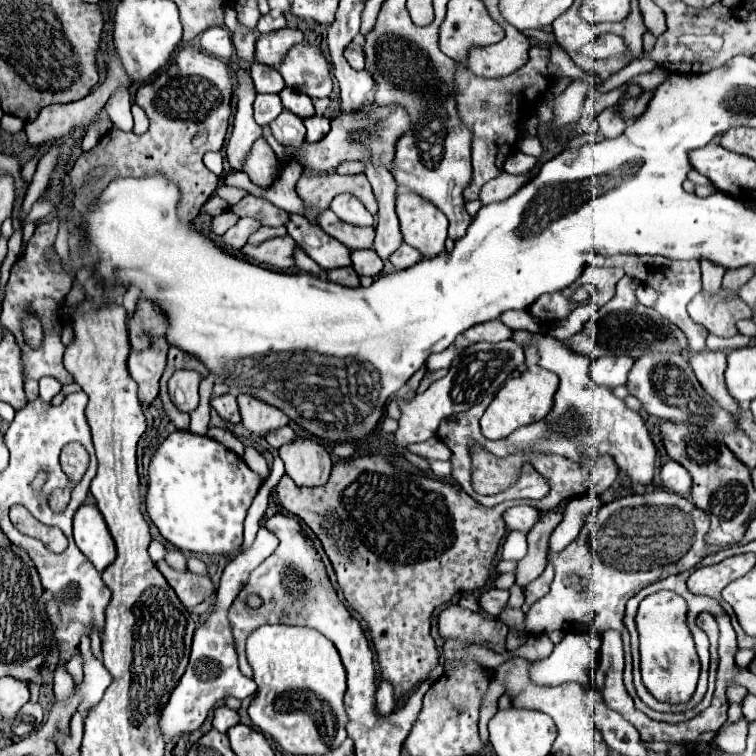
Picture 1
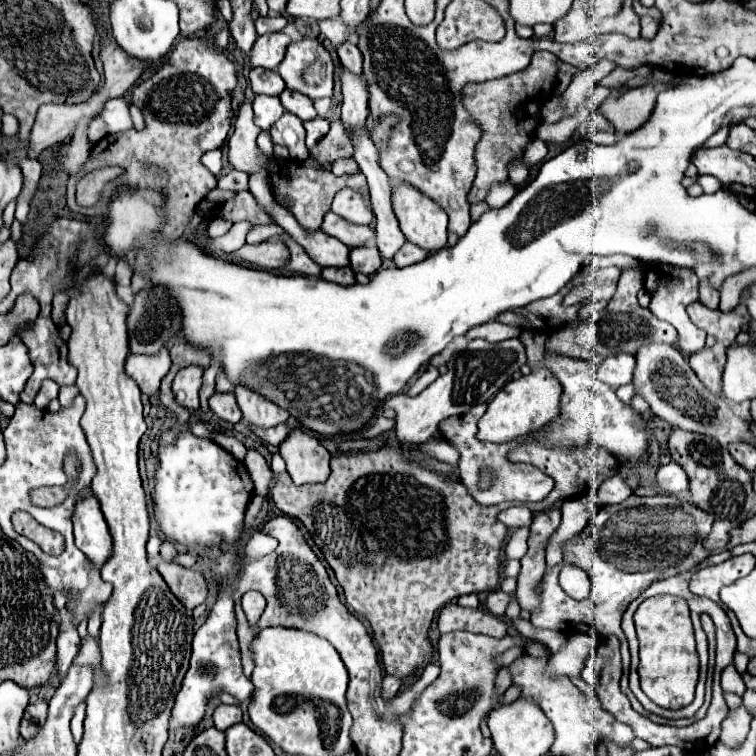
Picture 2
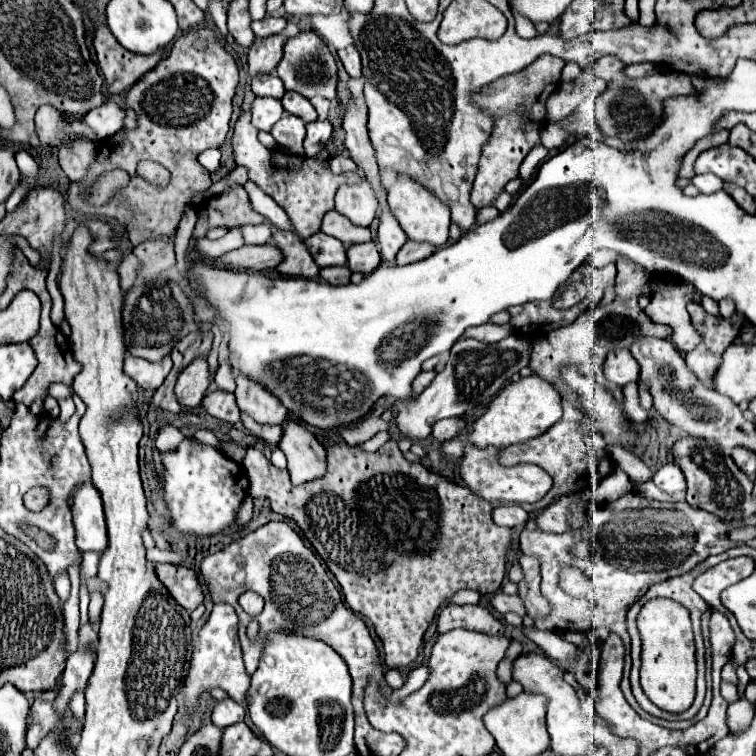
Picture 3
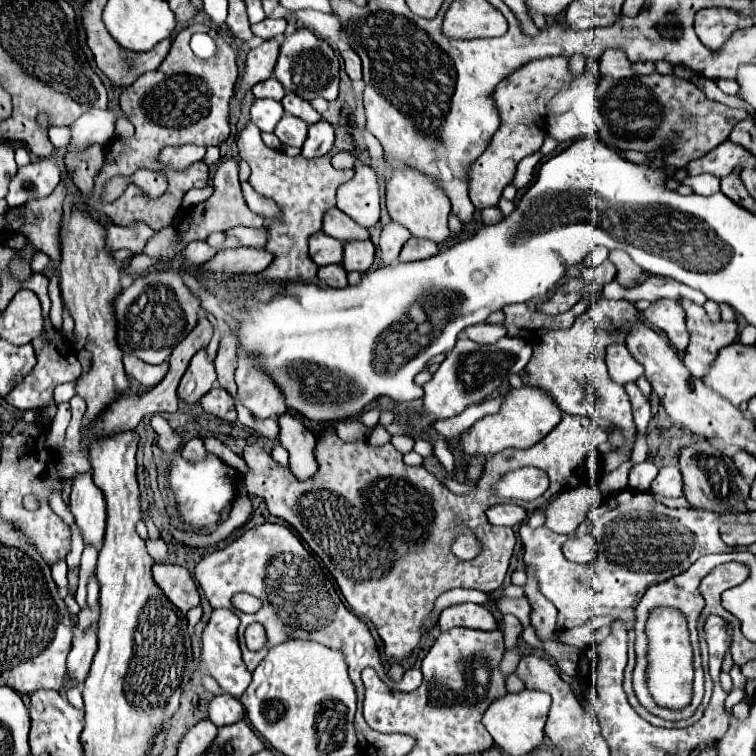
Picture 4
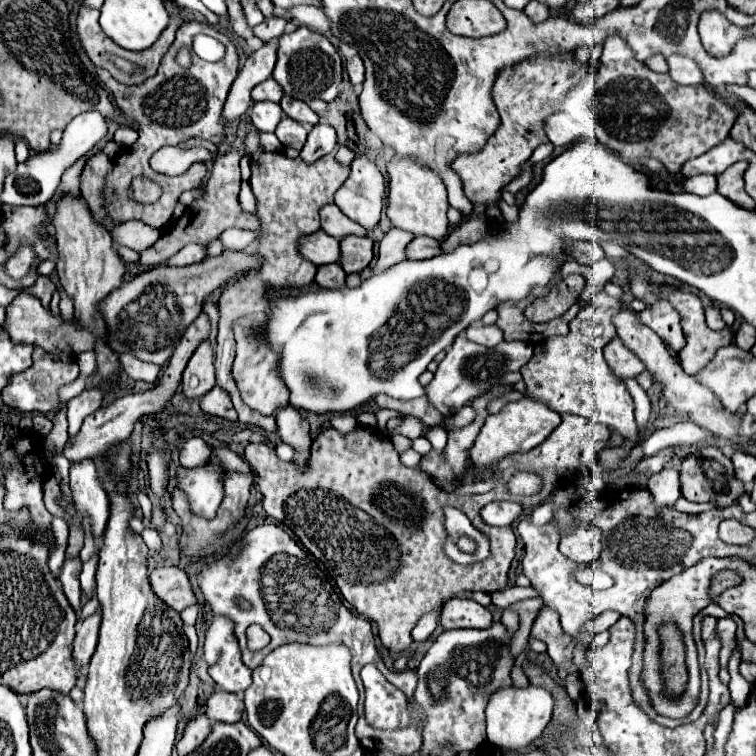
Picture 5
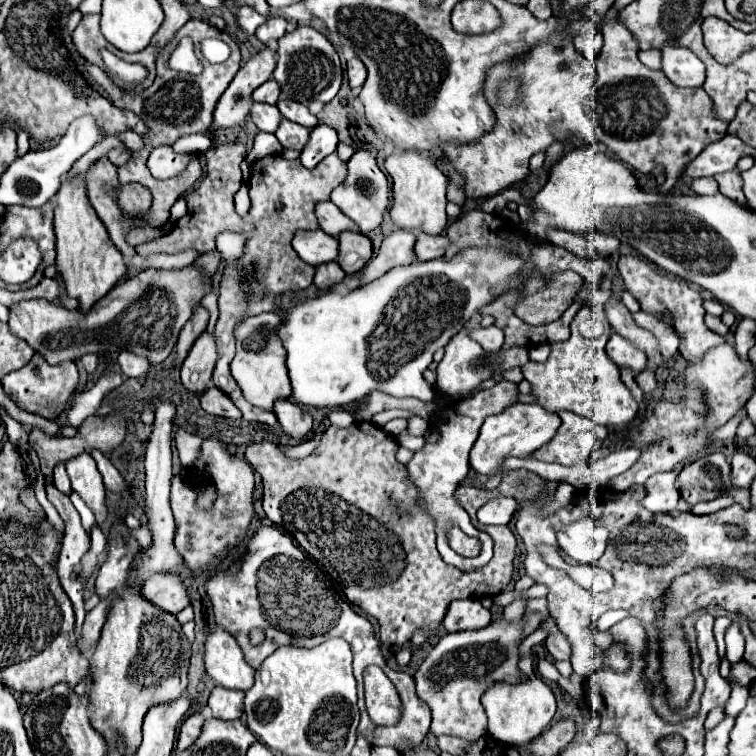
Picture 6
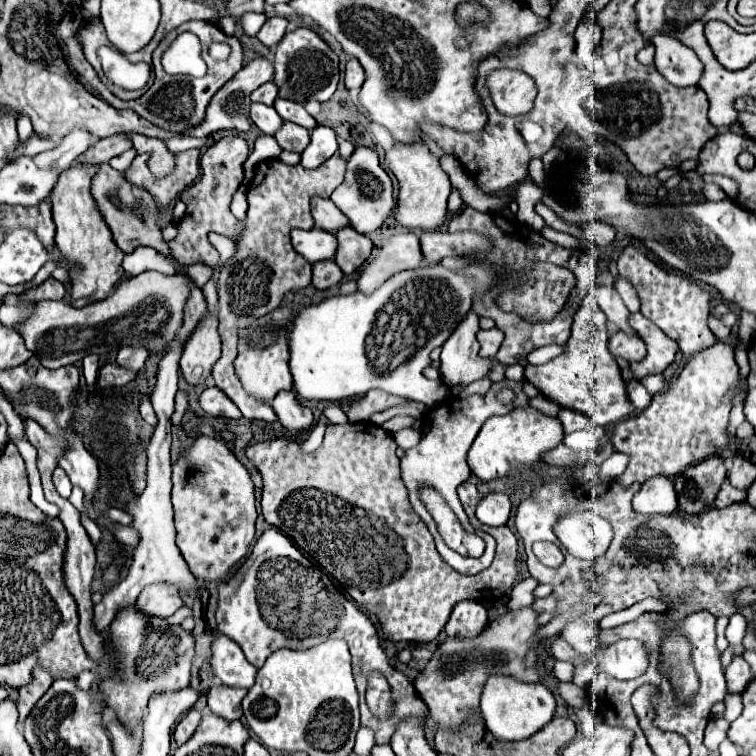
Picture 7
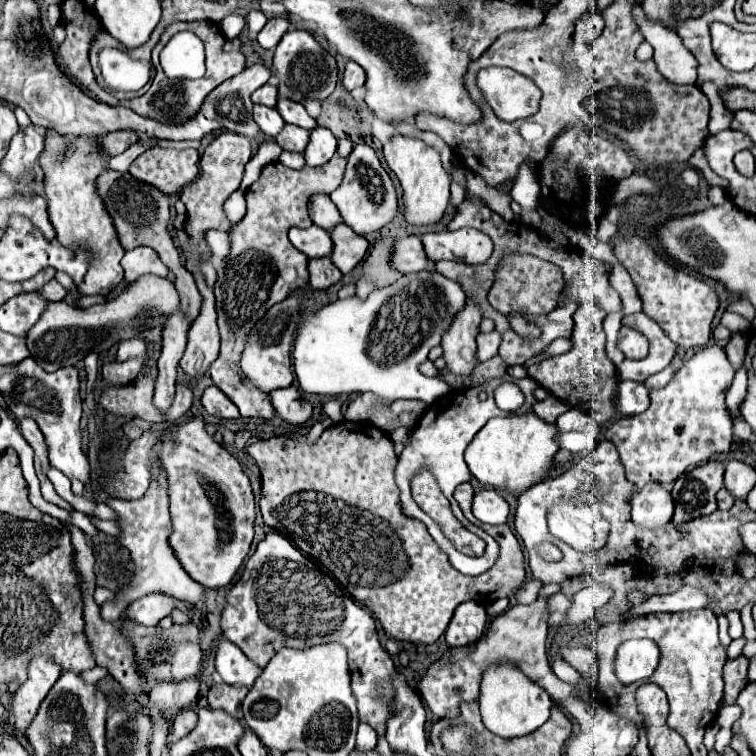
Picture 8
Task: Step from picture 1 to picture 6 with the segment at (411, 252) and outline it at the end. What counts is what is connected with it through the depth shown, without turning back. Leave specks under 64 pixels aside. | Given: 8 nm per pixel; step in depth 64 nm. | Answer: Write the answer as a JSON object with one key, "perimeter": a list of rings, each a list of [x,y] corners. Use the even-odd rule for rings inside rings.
{"perimeter":[[[418,234],[416,240],[416,258],[422,262],[428,260],[436,260],[442,258],[446,248],[452,244],[452,240],[446,234],[438,234],[438,236],[430,236],[430,234]]]}

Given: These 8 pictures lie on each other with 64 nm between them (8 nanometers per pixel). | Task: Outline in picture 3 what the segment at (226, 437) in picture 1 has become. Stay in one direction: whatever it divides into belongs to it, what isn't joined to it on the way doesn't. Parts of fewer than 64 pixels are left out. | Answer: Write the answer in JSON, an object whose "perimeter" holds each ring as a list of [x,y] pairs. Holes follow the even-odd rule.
{"perimeter":[[[230,441],[230,442],[221,442],[221,446],[226,452],[226,454],[233,459],[235,462],[241,463],[244,455],[245,455],[245,449],[240,446],[238,446],[236,443]]]}

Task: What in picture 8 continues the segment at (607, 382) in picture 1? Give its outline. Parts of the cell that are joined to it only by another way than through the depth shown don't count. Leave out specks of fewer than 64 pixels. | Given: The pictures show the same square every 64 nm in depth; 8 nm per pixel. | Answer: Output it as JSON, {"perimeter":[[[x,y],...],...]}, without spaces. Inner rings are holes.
{"perimeter":[[[630,326],[620,328],[618,348],[626,354],[626,358],[632,358],[632,360],[646,358],[648,356],[648,346],[650,346],[648,338],[640,330],[630,328]]]}

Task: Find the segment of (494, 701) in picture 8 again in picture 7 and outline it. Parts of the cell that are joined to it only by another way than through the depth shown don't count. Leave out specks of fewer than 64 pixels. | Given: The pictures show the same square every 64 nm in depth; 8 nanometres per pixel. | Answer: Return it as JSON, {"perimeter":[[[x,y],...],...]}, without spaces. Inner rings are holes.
{"perimeter":[[[490,676],[484,684],[480,710],[484,716],[486,728],[498,740],[524,740],[550,722],[556,710],[556,700],[544,684],[520,682],[514,676]]]}

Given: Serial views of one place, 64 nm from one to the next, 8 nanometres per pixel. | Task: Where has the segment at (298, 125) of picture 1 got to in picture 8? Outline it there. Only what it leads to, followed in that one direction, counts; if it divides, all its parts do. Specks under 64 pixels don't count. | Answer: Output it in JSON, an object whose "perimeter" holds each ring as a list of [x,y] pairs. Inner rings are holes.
{"perimeter":[[[286,124],[282,132],[276,136],[276,142],[280,144],[280,148],[290,152],[304,152],[308,140],[310,140],[310,132],[294,124]]]}

